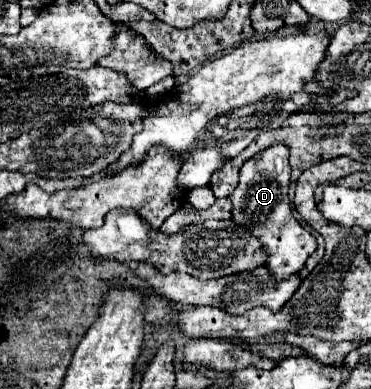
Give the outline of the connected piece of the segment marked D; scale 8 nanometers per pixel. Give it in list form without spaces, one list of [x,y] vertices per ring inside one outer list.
[[[274,144],[248,160],[240,170],[240,184],[232,192],[230,200],[234,204],[232,220],[244,224],[270,252],[266,268],[276,276],[276,280],[298,274],[304,268],[308,256],[316,250],[316,238],[302,228],[302,224],[294,218],[288,186],[290,186],[290,164],[288,164],[288,148],[282,144]]]

